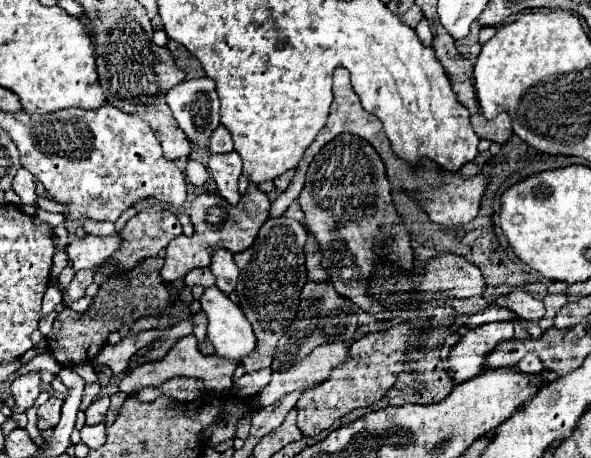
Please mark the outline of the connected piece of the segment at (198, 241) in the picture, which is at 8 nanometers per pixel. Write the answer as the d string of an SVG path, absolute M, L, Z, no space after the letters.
M256 185L248 187L248 193L240 199L240 203L236 207L228 205L228 201L224 201L218 195L210 195L210 193L198 195L190 209L194 235L192 237L180 235L168 243L166 259L164 259L164 267L162 267L162 279L172 283L196 267L208 267L212 261L212 249L216 249L216 247L228 249L230 253L240 253L240 251L248 249L254 243L264 221L270 217L270 205L272 205L270 197L266 193L262 193Z

